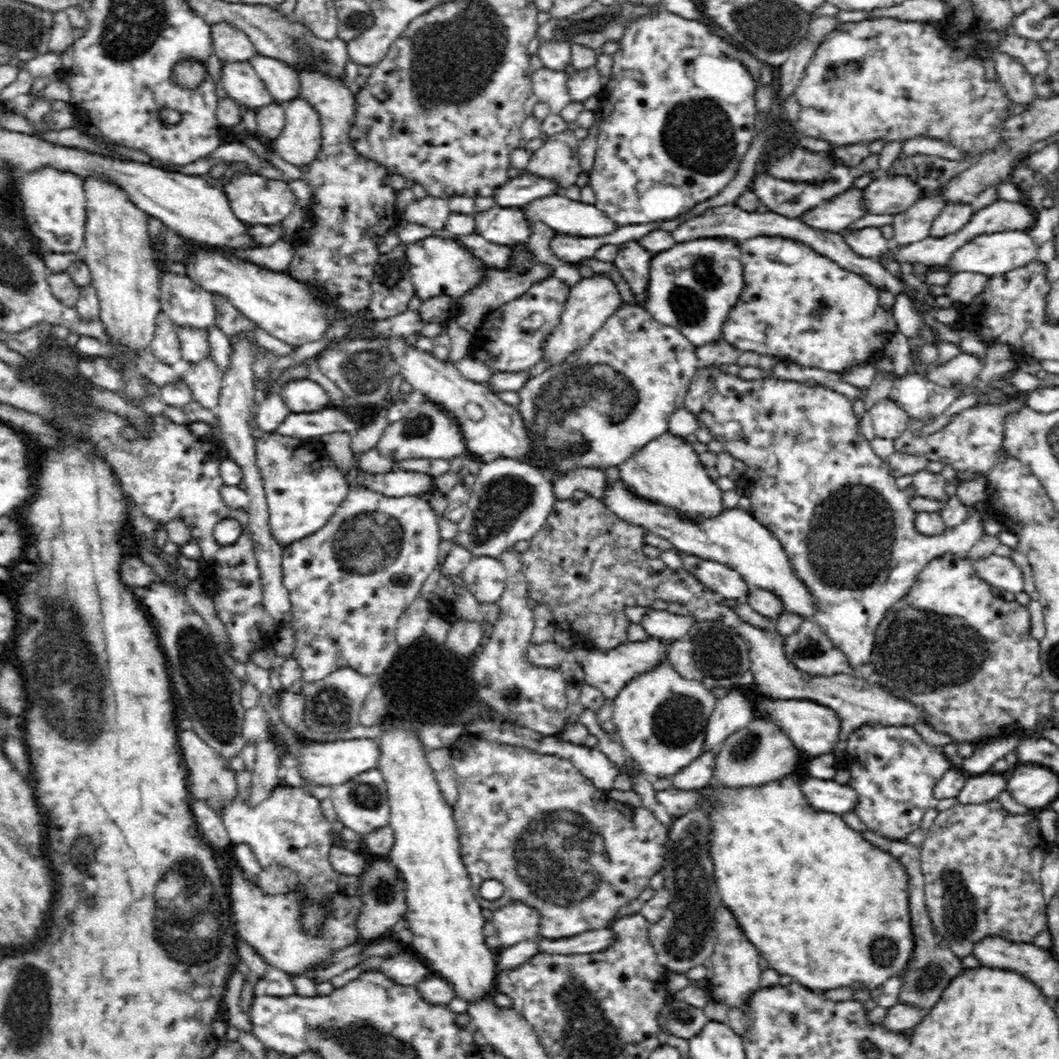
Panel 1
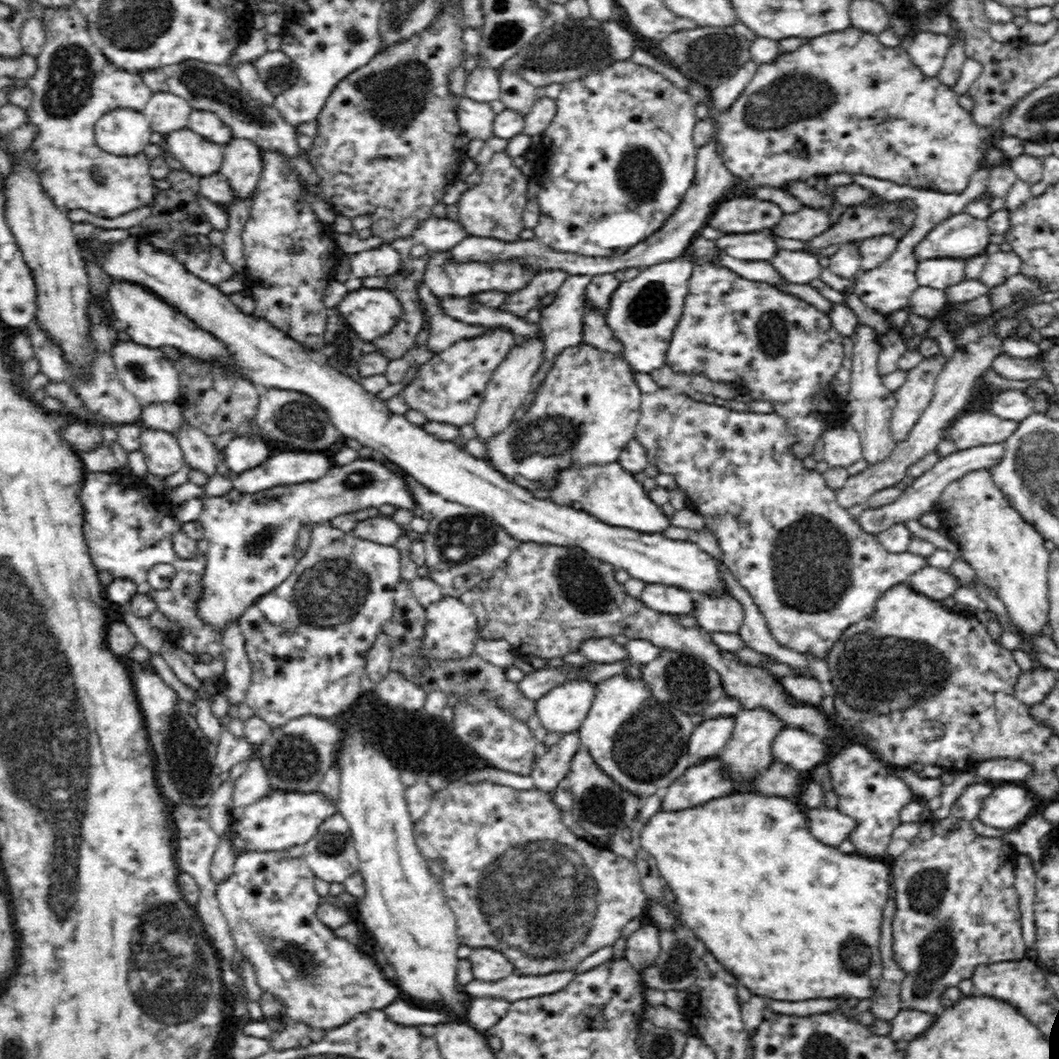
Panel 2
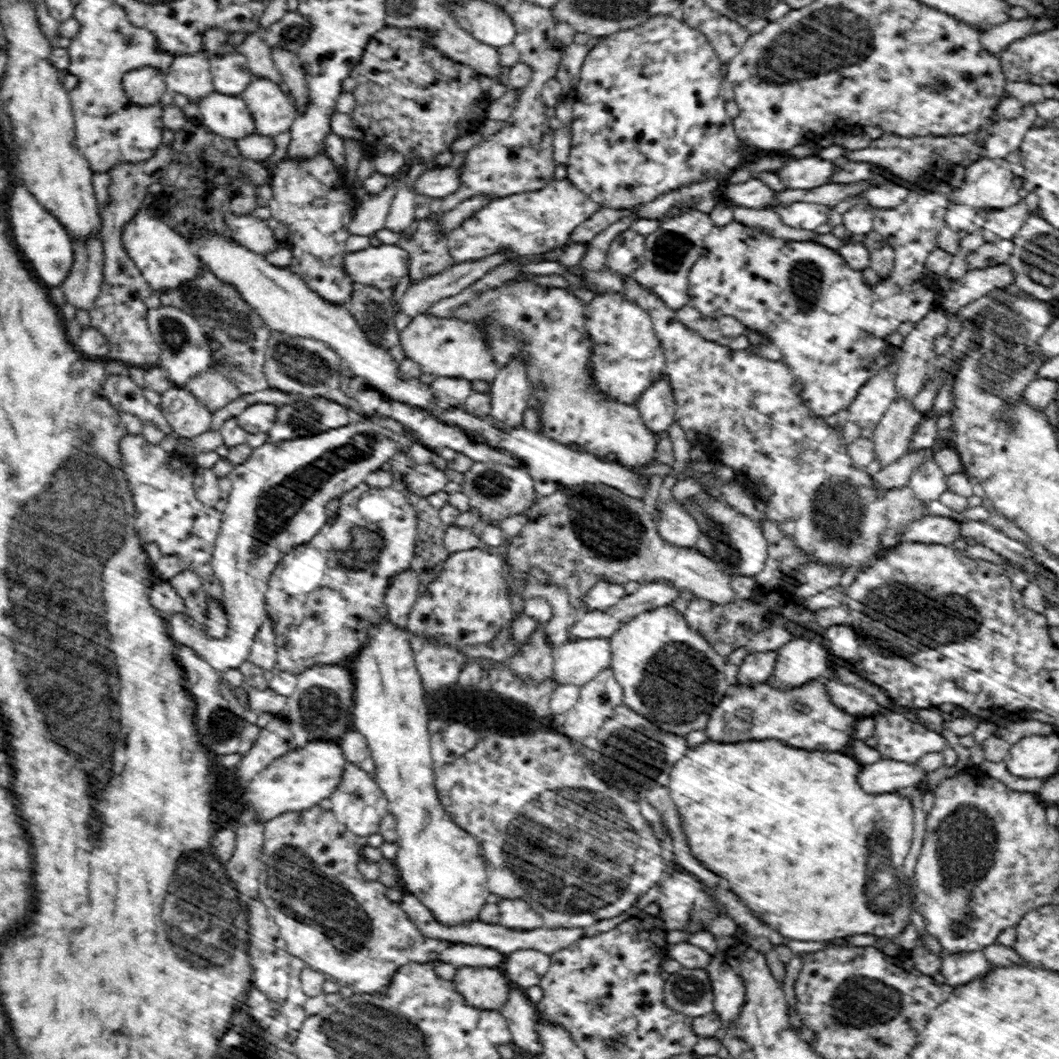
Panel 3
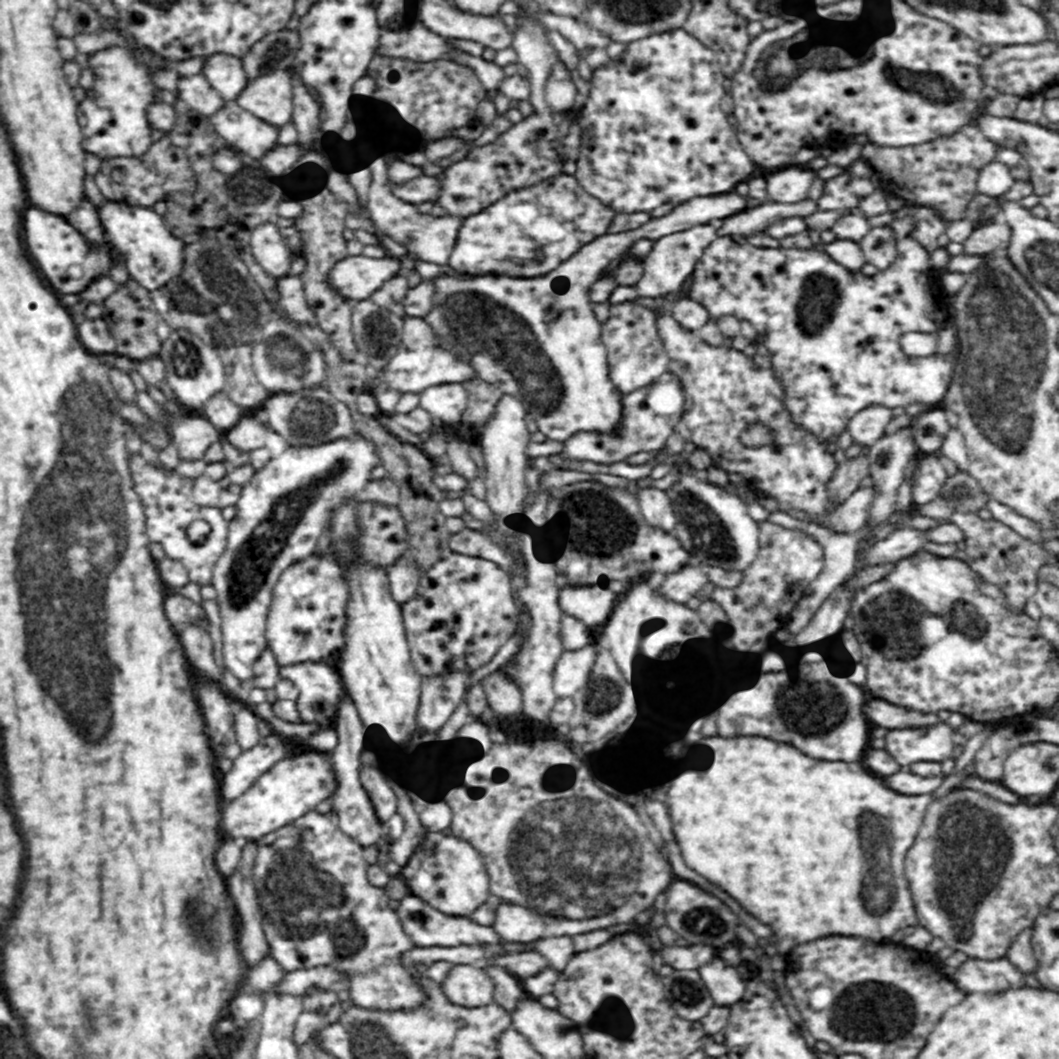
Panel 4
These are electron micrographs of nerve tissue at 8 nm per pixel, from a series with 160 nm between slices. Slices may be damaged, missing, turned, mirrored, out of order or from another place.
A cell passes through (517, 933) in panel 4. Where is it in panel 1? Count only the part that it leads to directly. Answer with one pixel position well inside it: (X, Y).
(517, 923)

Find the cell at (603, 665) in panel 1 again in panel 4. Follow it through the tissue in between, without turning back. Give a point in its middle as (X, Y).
(574, 669)

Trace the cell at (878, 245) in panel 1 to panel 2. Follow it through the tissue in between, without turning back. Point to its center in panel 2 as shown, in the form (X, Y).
(794, 267)

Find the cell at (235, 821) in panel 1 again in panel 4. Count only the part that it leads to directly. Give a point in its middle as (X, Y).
(312, 884)

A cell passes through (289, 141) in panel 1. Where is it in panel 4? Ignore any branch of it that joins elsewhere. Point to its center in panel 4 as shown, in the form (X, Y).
(271, 99)

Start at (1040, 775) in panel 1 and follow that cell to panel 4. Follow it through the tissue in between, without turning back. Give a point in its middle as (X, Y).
(1036, 768)

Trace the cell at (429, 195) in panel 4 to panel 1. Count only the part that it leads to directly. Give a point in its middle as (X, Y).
(517, 193)

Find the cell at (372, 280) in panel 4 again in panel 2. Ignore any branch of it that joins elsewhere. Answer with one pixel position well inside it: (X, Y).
(369, 312)

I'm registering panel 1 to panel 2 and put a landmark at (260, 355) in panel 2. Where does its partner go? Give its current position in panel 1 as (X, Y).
(313, 308)

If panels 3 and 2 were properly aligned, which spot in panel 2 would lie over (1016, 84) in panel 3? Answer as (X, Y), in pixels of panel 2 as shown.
(995, 146)

